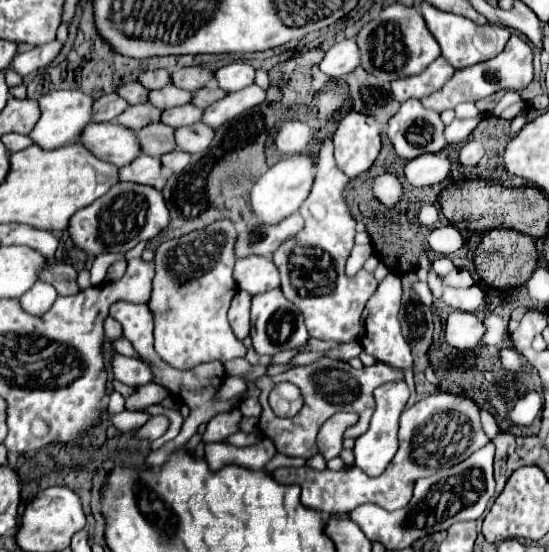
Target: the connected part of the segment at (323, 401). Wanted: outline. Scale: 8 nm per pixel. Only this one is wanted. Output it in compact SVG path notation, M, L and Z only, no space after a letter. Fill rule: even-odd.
M322 358L314 364L308 366L294 366L292 370L278 374L278 376L268 376L264 374L262 378L258 378L258 388L262 388L260 394L260 404L262 404L262 416L260 416L260 430L274 440L278 452L286 454L286 456L302 456L302 458L312 458L318 454L318 446L316 446L316 434L320 430L320 426L332 418L336 412L354 412L358 414L358 422L354 426L350 426L346 430L346 438L348 436L360 436L368 430L372 412L374 412L374 396L372 390L384 382L390 380L398 380L402 378L402 374L398 370L392 370L390 366L378 362L370 368L362 368L362 370L354 370L350 364L346 362L336 362L330 358ZM278 382L292 382L302 390L304 396L304 408L294 416L294 418L278 418L274 416L274 412L270 412L270 404L268 404L268 394L270 390L278 384Z

